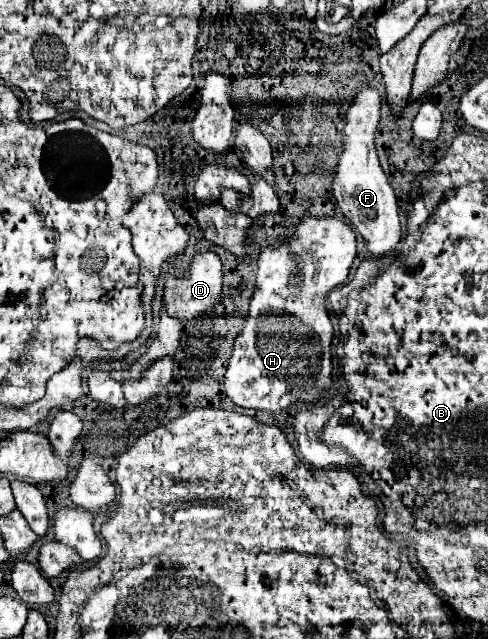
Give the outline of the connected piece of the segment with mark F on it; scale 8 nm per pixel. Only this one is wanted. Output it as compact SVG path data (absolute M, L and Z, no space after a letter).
M362 84L360 92L356 94L354 104L348 110L344 132L344 152L338 162L338 170L334 174L332 192L336 204L344 218L352 224L356 234L360 234L366 242L366 250L380 258L386 252L392 252L402 238L400 230L400 216L398 216L398 202L392 186L388 184L386 174L382 172L374 148L374 136L380 122L380 94L376 88Z

